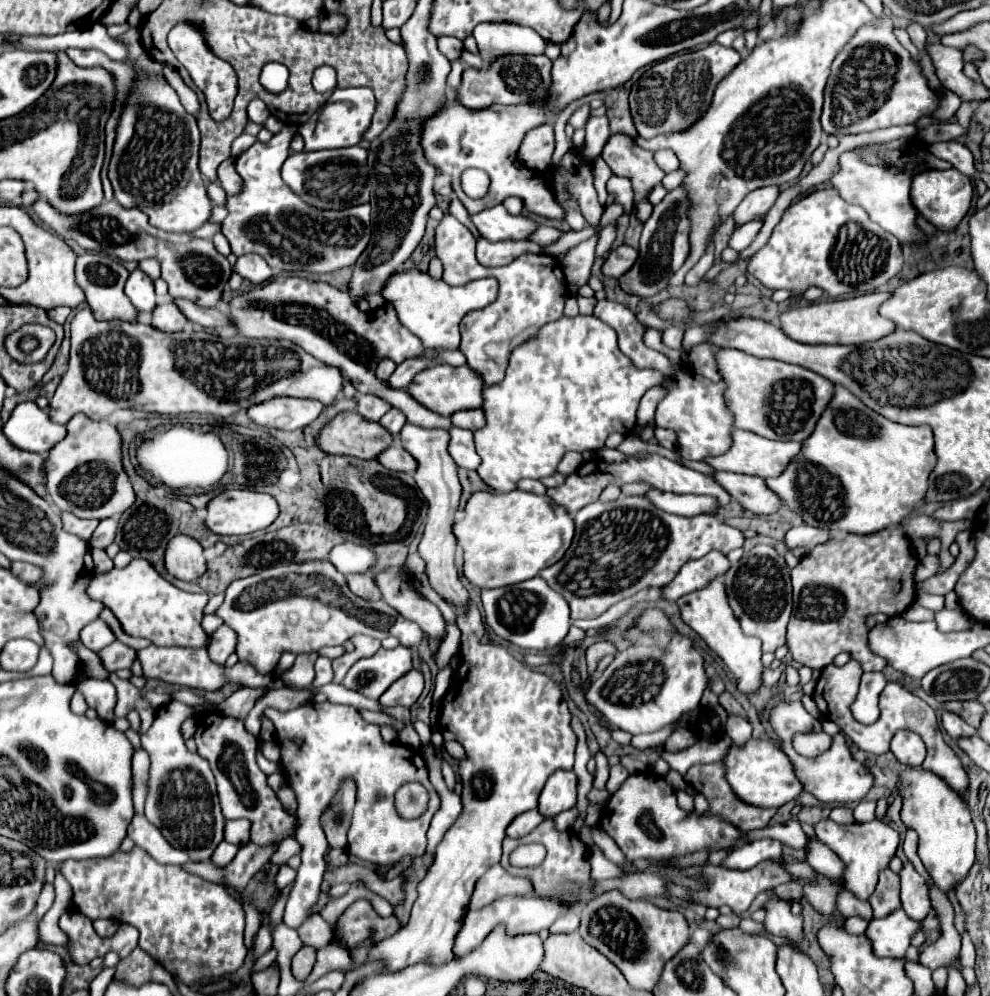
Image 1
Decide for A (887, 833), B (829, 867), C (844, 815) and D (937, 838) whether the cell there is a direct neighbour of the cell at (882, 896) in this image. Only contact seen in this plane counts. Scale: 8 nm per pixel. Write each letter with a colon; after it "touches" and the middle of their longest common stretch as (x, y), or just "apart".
A: touches (877, 882)
B: apart
C: apart
D: apart

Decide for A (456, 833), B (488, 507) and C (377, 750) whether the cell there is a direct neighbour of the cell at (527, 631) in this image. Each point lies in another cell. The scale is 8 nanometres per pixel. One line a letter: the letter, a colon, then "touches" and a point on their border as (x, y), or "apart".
A: touches (484, 620)
B: touches (510, 585)
C: apart

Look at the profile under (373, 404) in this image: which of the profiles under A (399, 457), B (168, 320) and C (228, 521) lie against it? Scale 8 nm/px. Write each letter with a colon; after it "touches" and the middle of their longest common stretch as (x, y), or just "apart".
A: apart
B: apart
C: apart

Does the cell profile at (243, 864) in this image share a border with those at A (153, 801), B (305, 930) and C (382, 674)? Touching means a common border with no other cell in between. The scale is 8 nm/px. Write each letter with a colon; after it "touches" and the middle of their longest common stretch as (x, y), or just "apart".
A: touches (199, 860)
B: apart
C: apart

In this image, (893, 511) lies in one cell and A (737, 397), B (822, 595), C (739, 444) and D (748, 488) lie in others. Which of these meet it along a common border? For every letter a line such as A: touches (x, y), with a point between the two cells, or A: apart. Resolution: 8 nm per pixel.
A: touches (821, 414)
B: touches (871, 532)
C: touches (786, 465)
D: touches (773, 492)

